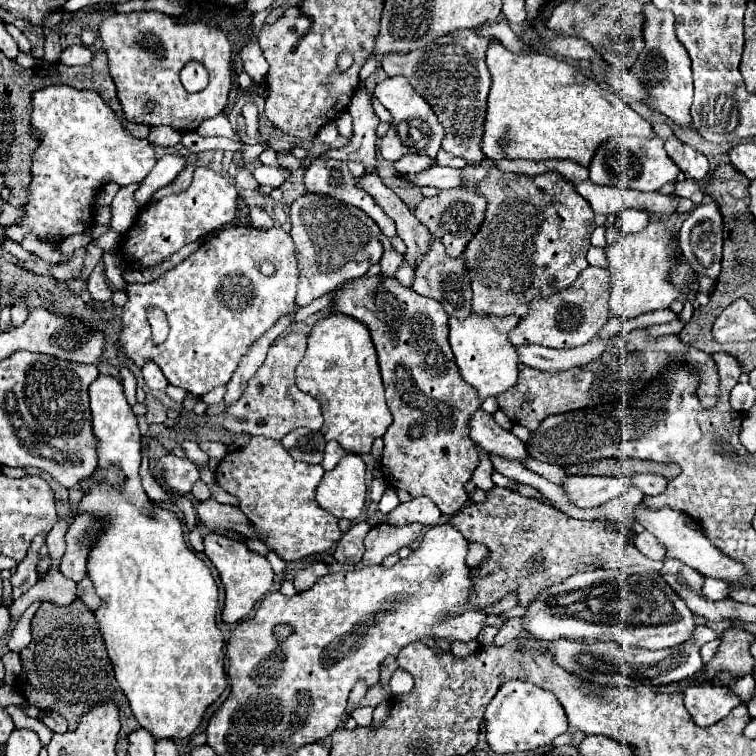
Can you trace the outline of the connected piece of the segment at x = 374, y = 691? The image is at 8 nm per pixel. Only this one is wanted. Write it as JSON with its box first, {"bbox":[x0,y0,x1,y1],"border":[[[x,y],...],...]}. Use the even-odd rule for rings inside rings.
{"bbox":[358,682,392,708],"border":[[[378,682],[374,688],[368,688],[368,692],[366,692],[364,698],[358,702],[358,706],[376,708],[380,702],[390,700],[390,696],[392,696],[390,694],[390,686]]]}

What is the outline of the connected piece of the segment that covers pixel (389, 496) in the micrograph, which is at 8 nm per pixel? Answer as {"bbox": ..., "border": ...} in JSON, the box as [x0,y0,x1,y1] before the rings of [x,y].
{"bbox":[378,488,400,516],"border":[[[388,488],[386,492],[384,492],[384,496],[382,496],[382,500],[378,502],[378,510],[386,516],[386,514],[390,514],[396,506],[398,506],[400,502],[398,502],[398,496],[396,496],[396,492],[392,490],[392,488]]]}

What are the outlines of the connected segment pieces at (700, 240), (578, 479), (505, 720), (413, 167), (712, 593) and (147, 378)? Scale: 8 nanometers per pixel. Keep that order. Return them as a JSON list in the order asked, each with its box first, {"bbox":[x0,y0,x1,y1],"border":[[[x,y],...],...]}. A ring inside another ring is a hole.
[{"bbox":[678,200,722,278],"border":[[[714,200],[700,204],[682,224],[678,242],[694,272],[718,278],[722,260],[722,214]]]},{"bbox":[564,474,630,508],"border":[[[566,474],[564,492],[578,508],[602,506],[630,488],[628,476],[574,476]]]},{"bbox":[484,680,568,754],"border":[[[510,680],[500,686],[498,694],[484,710],[486,742],[496,754],[526,752],[546,744],[552,744],[556,736],[568,730],[568,720],[560,702],[548,692],[522,680]]]},{"bbox":[394,154,430,174],"border":[[[408,154],[408,156],[402,156],[400,160],[394,162],[394,168],[396,172],[400,174],[418,174],[422,170],[426,170],[430,164],[430,158],[428,156],[420,156],[420,154]]]},{"bbox":[704,578,728,600],"border":[[[704,578],[704,596],[710,600],[724,600],[728,598],[728,582],[714,580],[714,578]]]},{"bbox":[142,362,168,390],"border":[[[148,362],[148,364],[142,368],[142,376],[144,376],[144,382],[148,384],[150,390],[164,390],[164,388],[168,386],[168,380],[166,380],[166,376],[162,374],[162,370],[160,370],[156,364],[152,364],[152,362]]]}]

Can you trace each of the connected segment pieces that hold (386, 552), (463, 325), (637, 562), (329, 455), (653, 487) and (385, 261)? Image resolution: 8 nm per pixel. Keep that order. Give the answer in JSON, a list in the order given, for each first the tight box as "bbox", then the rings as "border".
[{"bbox":[362,524,422,566],"border":[[[378,524],[374,526],[366,536],[366,552],[364,552],[362,564],[364,566],[380,564],[386,556],[398,554],[400,548],[410,546],[420,534],[422,534],[420,524],[408,524],[408,526]]]},{"bbox":[450,314,518,400],"border":[[[468,314],[468,318],[450,318],[450,346],[456,356],[462,378],[478,390],[480,400],[506,392],[516,384],[518,376],[518,354],[508,342],[508,330],[516,326],[516,316],[496,318],[490,314]]]},{"bbox":[450,486,663,608],"border":[[[494,486],[486,492],[484,502],[470,502],[454,514],[450,522],[466,540],[488,546],[488,558],[471,569],[474,592],[468,602],[474,608],[496,604],[510,592],[516,592],[520,606],[528,606],[530,596],[534,596],[536,590],[548,588],[562,578],[584,570],[636,568],[638,572],[659,572],[663,567],[662,561],[642,556],[634,542],[622,532],[610,530],[610,520],[576,520],[508,488]]]},{"bbox":[322,442,346,470],"border":[[[328,442],[326,444],[326,452],[324,452],[324,460],[322,460],[322,468],[324,470],[332,470],[340,462],[340,458],[344,454],[346,454],[344,448],[340,448],[336,442]]]},{"bbox":[632,474,668,496],"border":[[[638,474],[632,478],[632,484],[636,488],[640,488],[646,496],[658,496],[666,490],[668,480],[662,476],[656,476],[656,474]]]},{"bbox":[380,234,402,276],"border":[[[380,234],[380,242],[382,242],[382,246],[384,246],[384,254],[382,254],[382,260],[380,260],[382,274],[384,274],[384,276],[394,276],[396,268],[398,268],[400,262],[402,262],[402,254],[398,254],[398,252],[392,248],[388,236]]]}]

